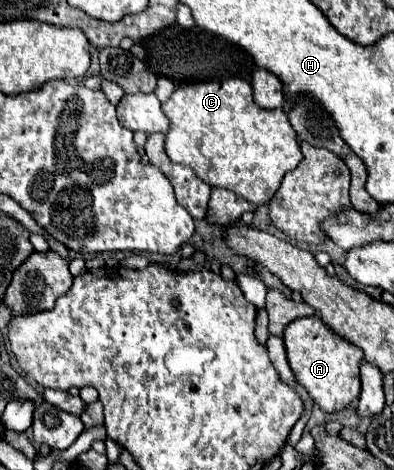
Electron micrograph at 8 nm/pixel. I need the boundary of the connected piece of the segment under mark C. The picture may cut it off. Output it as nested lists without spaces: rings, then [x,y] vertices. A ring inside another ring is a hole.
[[[245,79],[185,83],[173,91],[163,113],[171,121],[165,139],[169,159],[191,167],[211,187],[229,189],[257,207],[273,199],[283,175],[301,161],[299,139],[285,109],[259,107]]]

